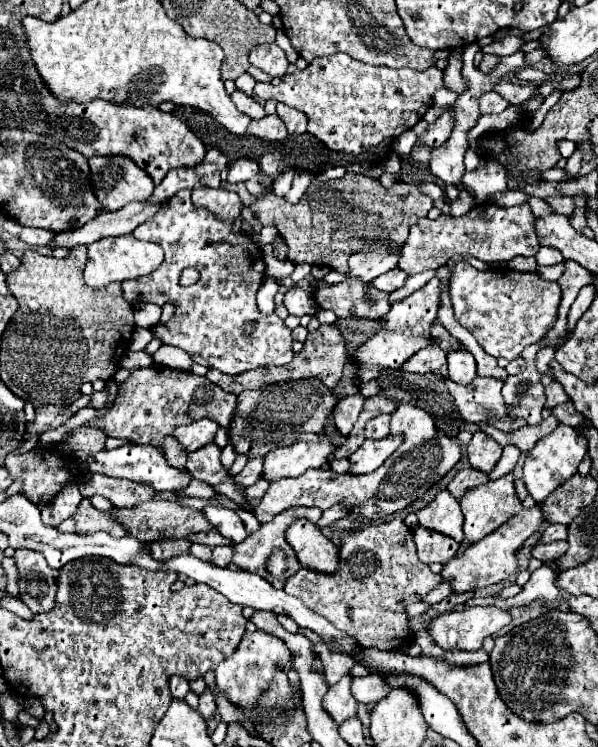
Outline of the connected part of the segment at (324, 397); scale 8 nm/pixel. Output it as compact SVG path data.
M318 377L274 383L258 391L244 391L238 395L236 403L236 423L232 423L228 443L234 445L236 453L246 453L252 457L262 457L274 447L292 445L300 433L320 433L326 419L332 415L338 397L330 387L326 387Z

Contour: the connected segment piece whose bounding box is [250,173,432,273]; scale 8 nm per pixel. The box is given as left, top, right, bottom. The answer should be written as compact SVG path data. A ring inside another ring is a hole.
M346 173L342 179L316 179L302 199L292 205L286 197L268 189L262 199L250 205L250 211L260 217L262 225L274 225L288 245L288 259L292 263L328 265L340 273L348 271L348 257L364 245L402 245L408 231L432 209L432 199L424 195L418 185L396 181L390 189L382 187L378 179Z

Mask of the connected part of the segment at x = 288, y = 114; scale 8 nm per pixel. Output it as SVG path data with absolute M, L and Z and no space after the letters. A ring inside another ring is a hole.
M278 102L276 107L276 113L288 127L288 133L306 133L306 115L302 111L296 111L296 109L290 109L283 103Z

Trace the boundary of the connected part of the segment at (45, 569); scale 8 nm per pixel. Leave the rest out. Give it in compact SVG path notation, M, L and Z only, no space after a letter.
M20 547L16 549L16 555L14 555L14 561L18 565L18 571L20 571L20 577L28 575L28 573L44 573L48 577L56 577L58 571L52 571L44 559L44 555L40 551L34 551L34 549L26 549L26 547Z

